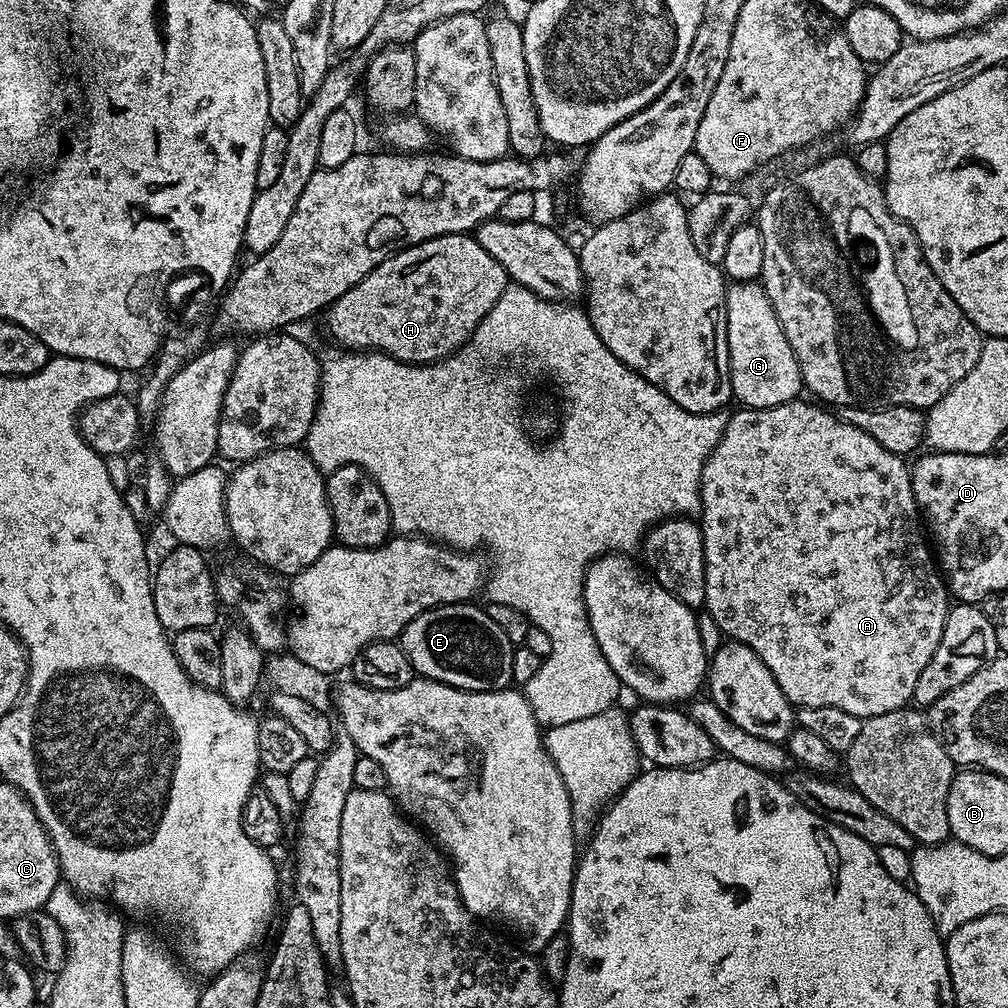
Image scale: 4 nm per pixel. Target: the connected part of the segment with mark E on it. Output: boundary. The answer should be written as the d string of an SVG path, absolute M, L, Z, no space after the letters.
M465 602L463 604L439 604L437 608L431 608L425 612L420 612L417 614L408 624L404 627L403 632L400 633L398 637L398 643L401 648L404 649L406 658L410 658L412 663L413 673L417 677L426 679L426 680L437 680L443 684L449 684L455 688L461 688L467 692L493 692L499 688L506 688L512 684L512 654L514 651L514 643L510 637L504 633L504 628L491 616L488 612L483 612L482 609L476 605L476 602Z

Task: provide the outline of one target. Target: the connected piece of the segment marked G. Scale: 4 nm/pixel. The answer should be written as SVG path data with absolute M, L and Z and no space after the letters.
M732 282L727 285L726 294L726 338L728 339L728 365L730 366L730 382L733 397L745 408L773 408L789 404L802 392L800 367L798 358L794 358L794 350L790 350L790 342L786 342L786 334L774 314L774 306L770 306L770 298L764 285L759 282Z

